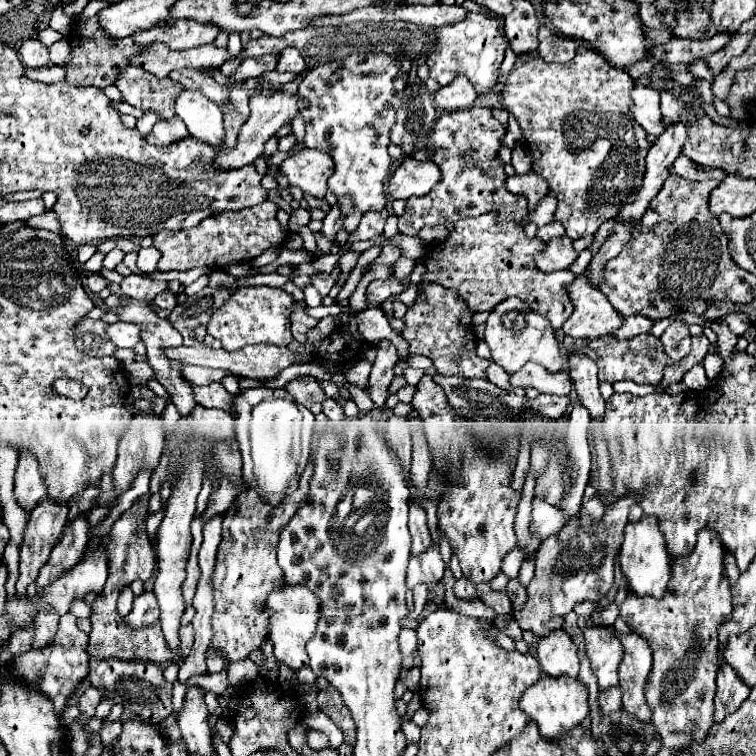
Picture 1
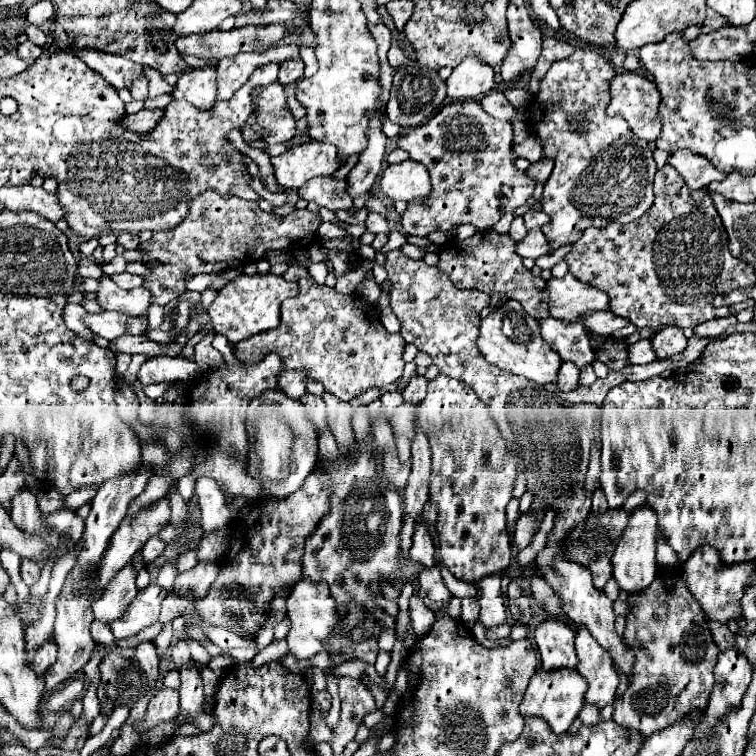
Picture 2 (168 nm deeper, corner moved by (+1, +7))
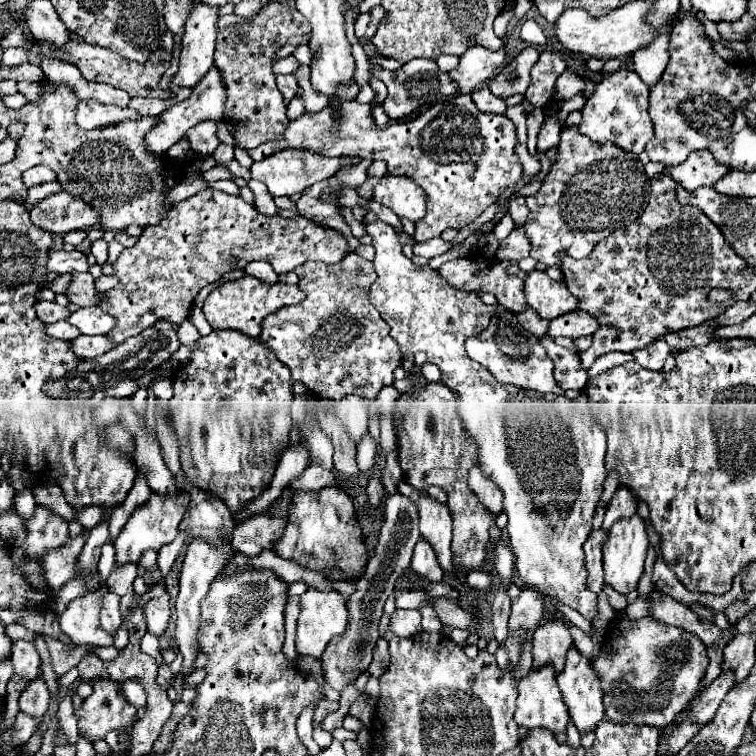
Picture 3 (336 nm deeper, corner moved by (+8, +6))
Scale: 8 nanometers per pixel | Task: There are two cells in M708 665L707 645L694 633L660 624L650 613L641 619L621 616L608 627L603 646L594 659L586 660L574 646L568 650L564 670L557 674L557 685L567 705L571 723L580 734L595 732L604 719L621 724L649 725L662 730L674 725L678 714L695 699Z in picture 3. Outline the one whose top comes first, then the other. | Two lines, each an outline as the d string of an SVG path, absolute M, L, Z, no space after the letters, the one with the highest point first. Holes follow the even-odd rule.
M649 613L641 619L626 619L621 616L613 621L606 631L601 650L591 662L597 676L600 676L605 720L621 724L649 725L662 730L674 725L678 714L688 708L699 693L709 657L707 645L700 637L672 625L660 624Z
M574 646L567 652L564 670L557 674L557 685L567 705L571 723L579 733L595 732L605 718L600 676L597 676L591 660L586 660Z

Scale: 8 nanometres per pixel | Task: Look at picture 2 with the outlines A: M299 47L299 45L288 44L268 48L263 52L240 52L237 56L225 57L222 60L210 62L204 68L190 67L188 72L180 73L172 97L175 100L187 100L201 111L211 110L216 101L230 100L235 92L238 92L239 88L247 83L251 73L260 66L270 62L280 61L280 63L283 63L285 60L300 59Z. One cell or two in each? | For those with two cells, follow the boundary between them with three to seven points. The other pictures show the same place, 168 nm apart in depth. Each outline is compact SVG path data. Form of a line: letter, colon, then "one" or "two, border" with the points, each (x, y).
A: two, border (215, 62), (215, 81), (216, 100)

